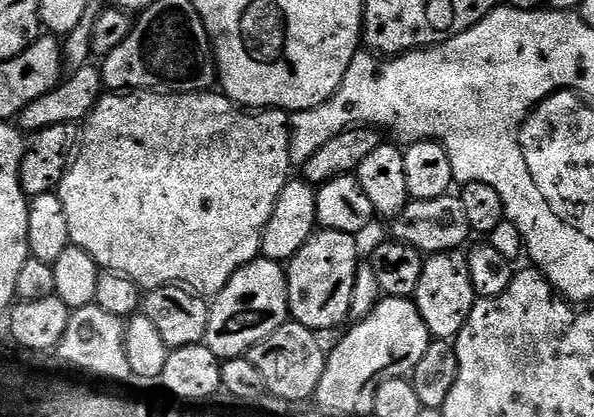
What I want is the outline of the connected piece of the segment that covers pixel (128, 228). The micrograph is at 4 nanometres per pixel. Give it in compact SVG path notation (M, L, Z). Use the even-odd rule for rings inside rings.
M133 90L128 94L105 94L102 95L97 108L90 114L88 120L84 121L83 131L79 141L79 147L74 155L72 164L69 165L67 174L63 178L59 189L59 195L63 202L63 214L67 214L67 230L69 231L69 242L72 247L87 250L87 254L91 254L91 258L95 258L98 268L106 268L107 270L119 270L119 274L127 274L127 278L134 280L142 290L151 288L165 288L169 284L181 286L192 286L200 295L206 298L212 298L218 292L223 290L223 286L227 286L227 282L231 282L231 278L235 275L244 264L250 264L252 260L261 256L261 239L263 238L263 230L267 226L267 222L271 218L271 214L275 210L275 202L279 198L279 194L283 190L283 186L288 184L291 179L291 165L289 162L289 126L291 123L290 113L282 112L280 108L271 108L268 110L246 110L240 104L236 104L234 100L230 100L228 96L217 90L206 90L203 92L166 92L164 90Z

